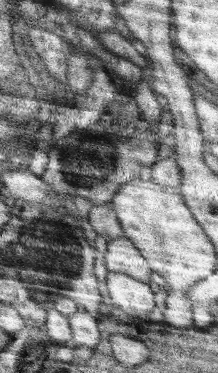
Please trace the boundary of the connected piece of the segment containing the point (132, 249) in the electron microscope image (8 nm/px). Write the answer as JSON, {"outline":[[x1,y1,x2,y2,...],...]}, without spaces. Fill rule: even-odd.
{"outline":[[128,238,102,243,102,247,108,272,124,272,136,280,150,283,151,264]]}

